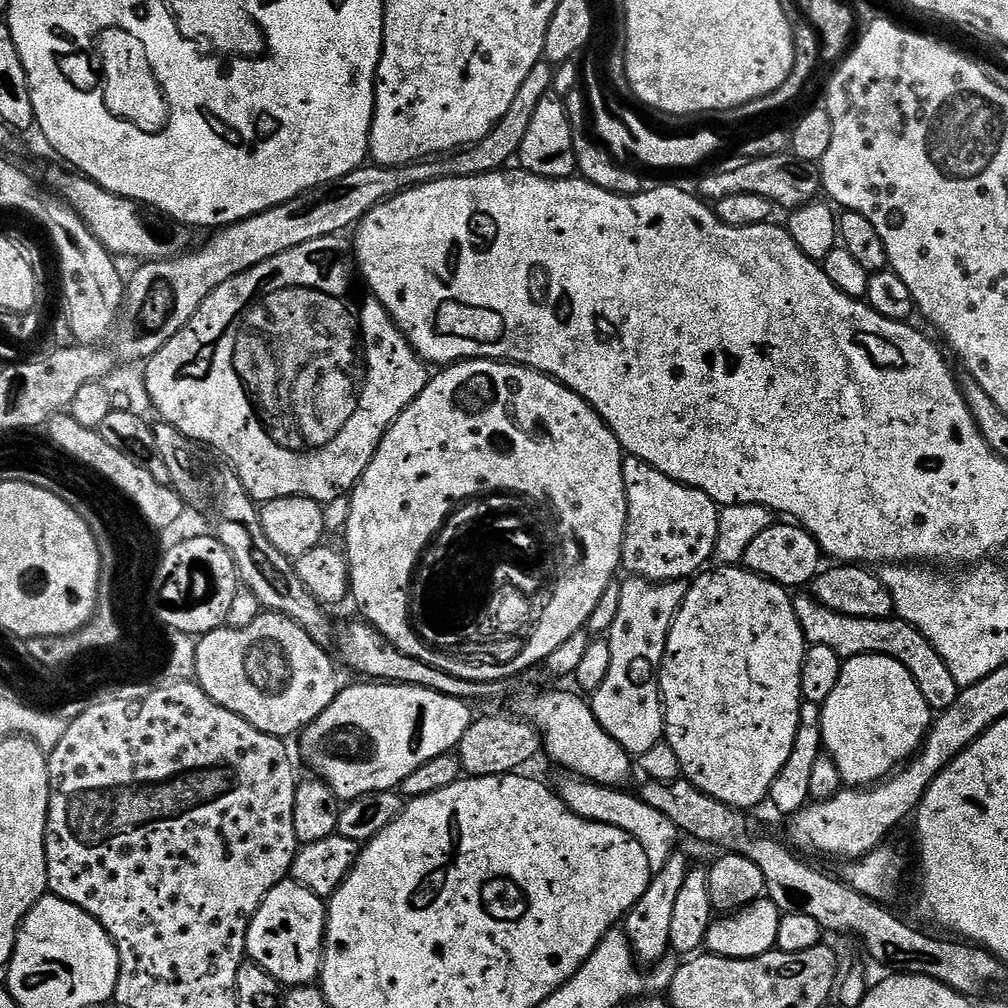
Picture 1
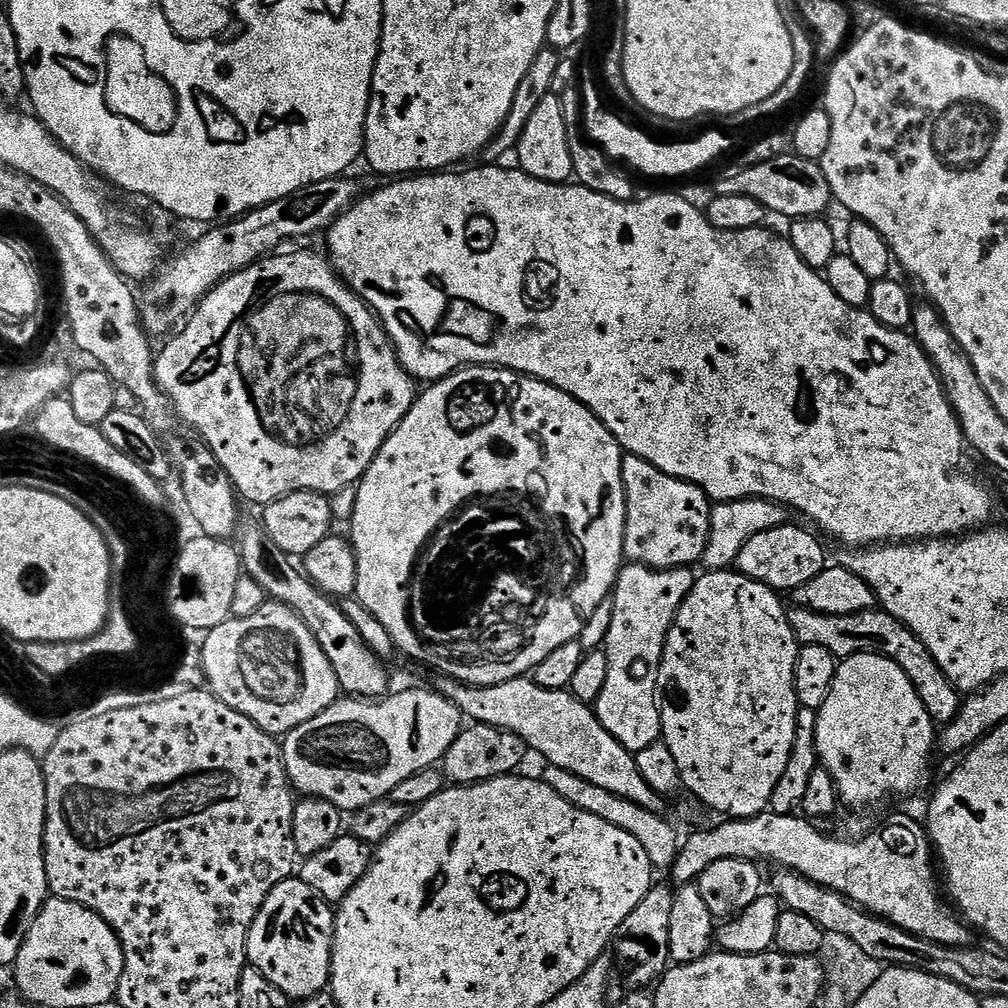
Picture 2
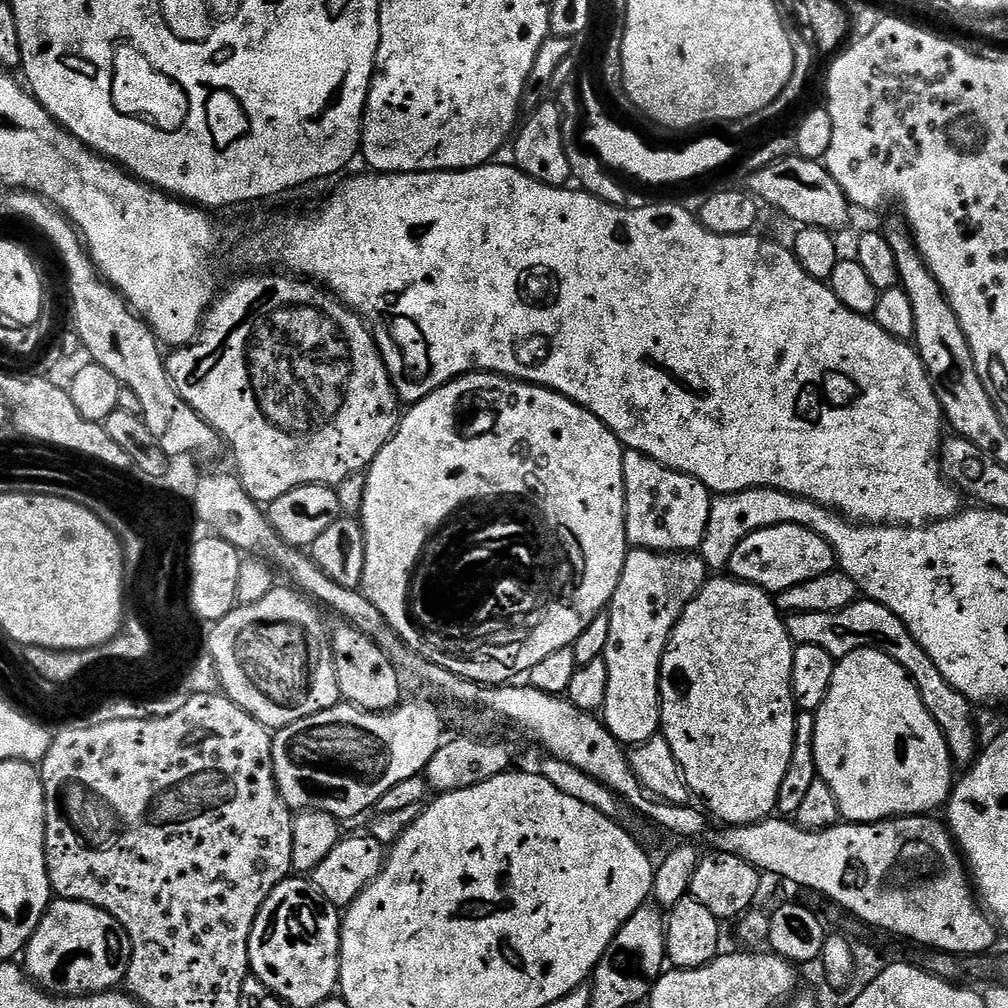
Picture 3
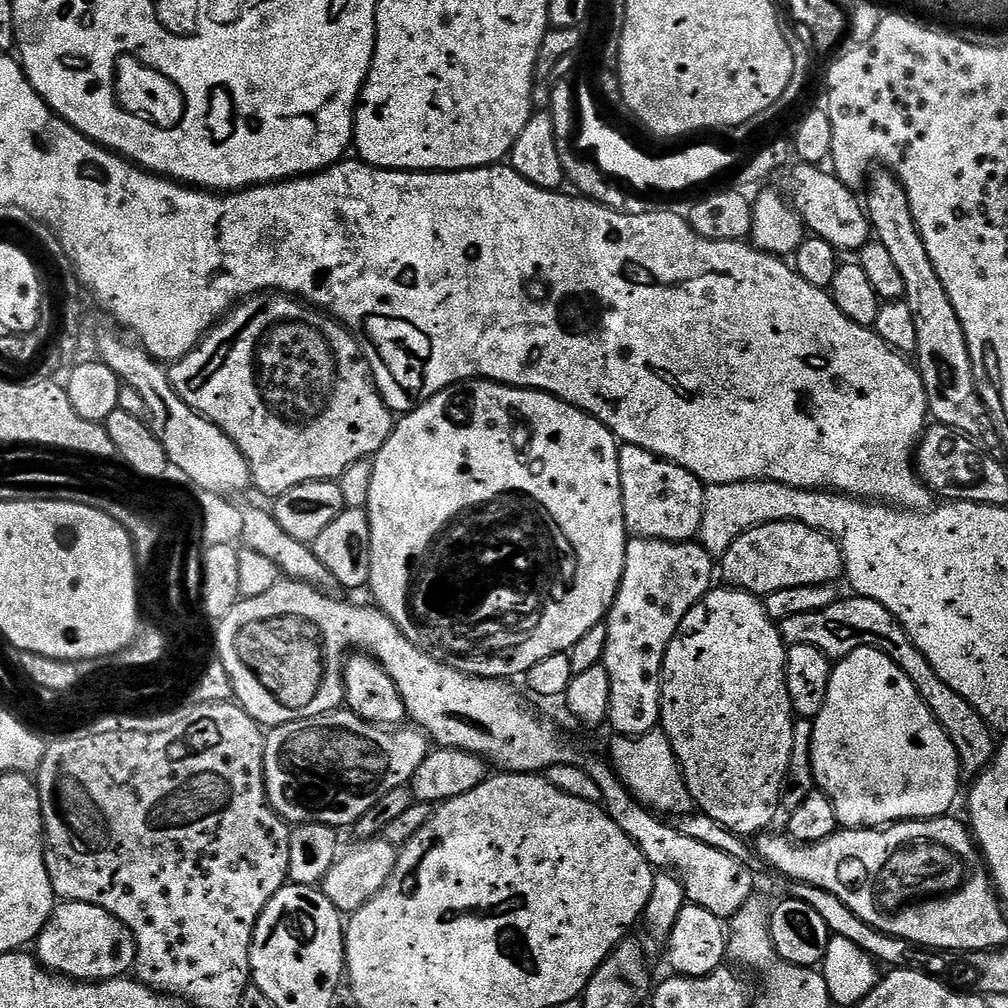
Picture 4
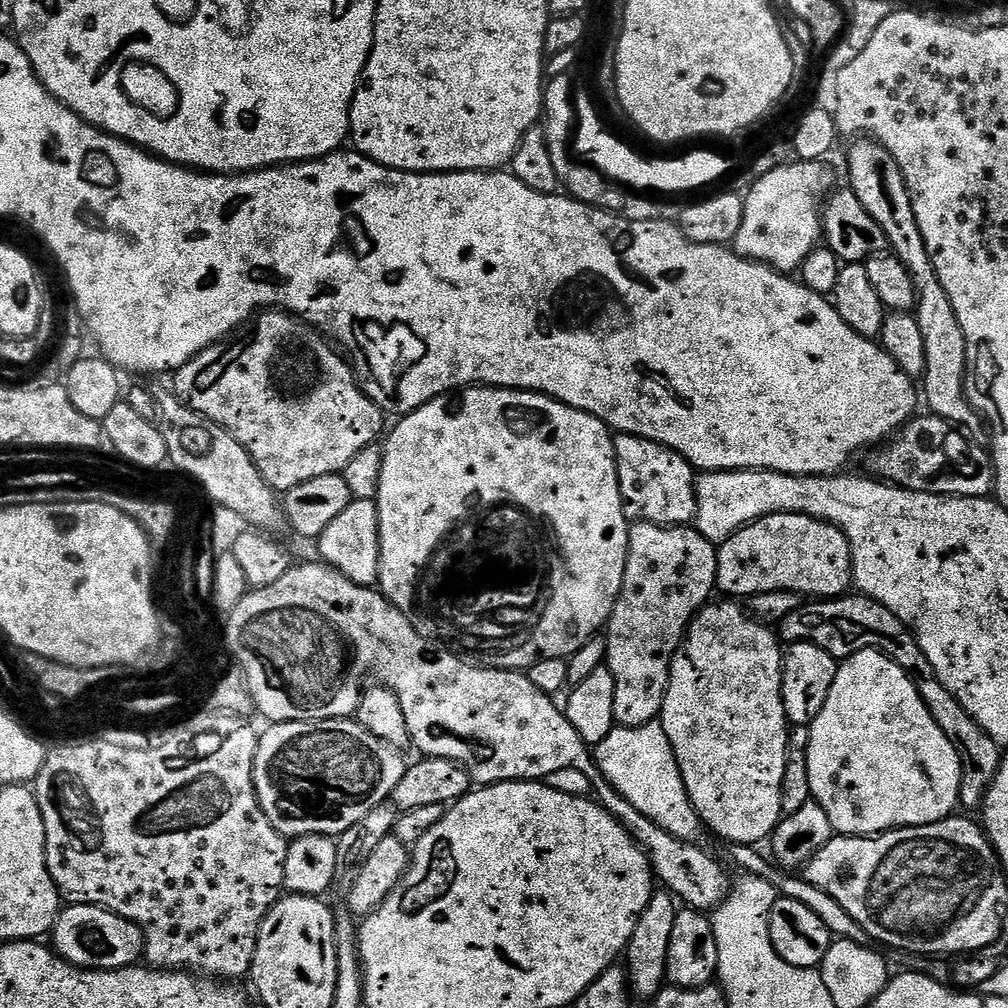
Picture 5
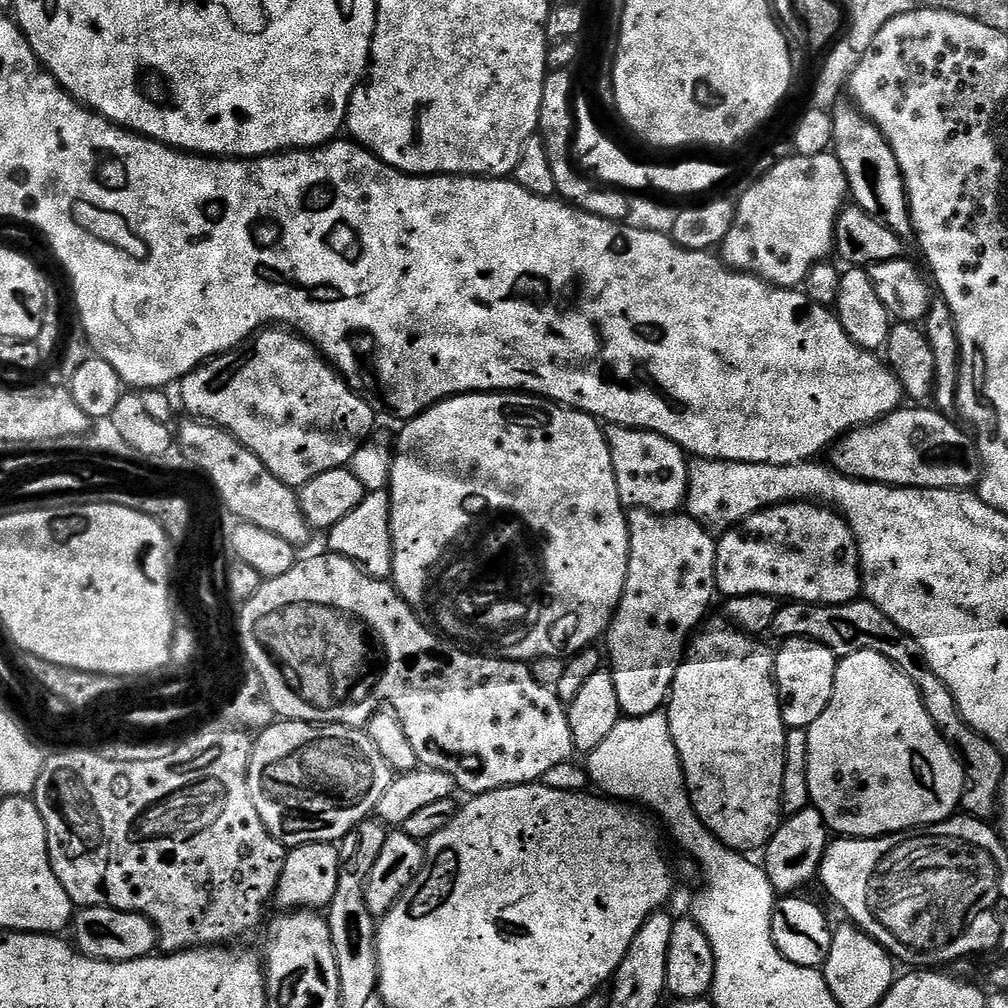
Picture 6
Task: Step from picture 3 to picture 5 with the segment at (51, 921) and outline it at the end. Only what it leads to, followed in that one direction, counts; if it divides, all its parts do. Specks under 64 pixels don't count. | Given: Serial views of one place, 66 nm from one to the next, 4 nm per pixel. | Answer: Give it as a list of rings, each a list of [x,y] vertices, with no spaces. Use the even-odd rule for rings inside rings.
[[[68,904],[56,919],[56,927],[50,933],[51,947],[63,958],[69,960],[79,968],[101,968],[114,970],[115,968],[130,968],[141,963],[140,955],[145,955],[146,945],[144,932],[137,924],[122,918],[109,908],[99,908],[93,904]]]

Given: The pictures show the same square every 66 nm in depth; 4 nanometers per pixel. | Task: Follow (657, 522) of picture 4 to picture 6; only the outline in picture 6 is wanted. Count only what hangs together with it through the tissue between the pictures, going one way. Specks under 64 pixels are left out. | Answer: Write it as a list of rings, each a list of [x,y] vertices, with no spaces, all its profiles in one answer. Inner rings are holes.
[[[611,425],[607,429],[610,462],[618,482],[618,494],[625,509],[641,508],[647,512],[676,514],[688,499],[689,457],[670,438],[650,430]]]

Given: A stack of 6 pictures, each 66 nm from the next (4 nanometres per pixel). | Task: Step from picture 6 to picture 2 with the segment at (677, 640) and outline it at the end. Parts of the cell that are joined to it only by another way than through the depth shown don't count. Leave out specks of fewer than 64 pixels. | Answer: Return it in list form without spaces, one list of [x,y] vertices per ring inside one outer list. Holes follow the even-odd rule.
[[[625,563],[611,595],[614,618],[602,651],[608,659],[606,686],[594,705],[596,716],[633,754],[661,739],[658,703],[658,670],[668,632],[682,602],[696,584],[697,573],[687,568],[648,568],[645,564]]]

